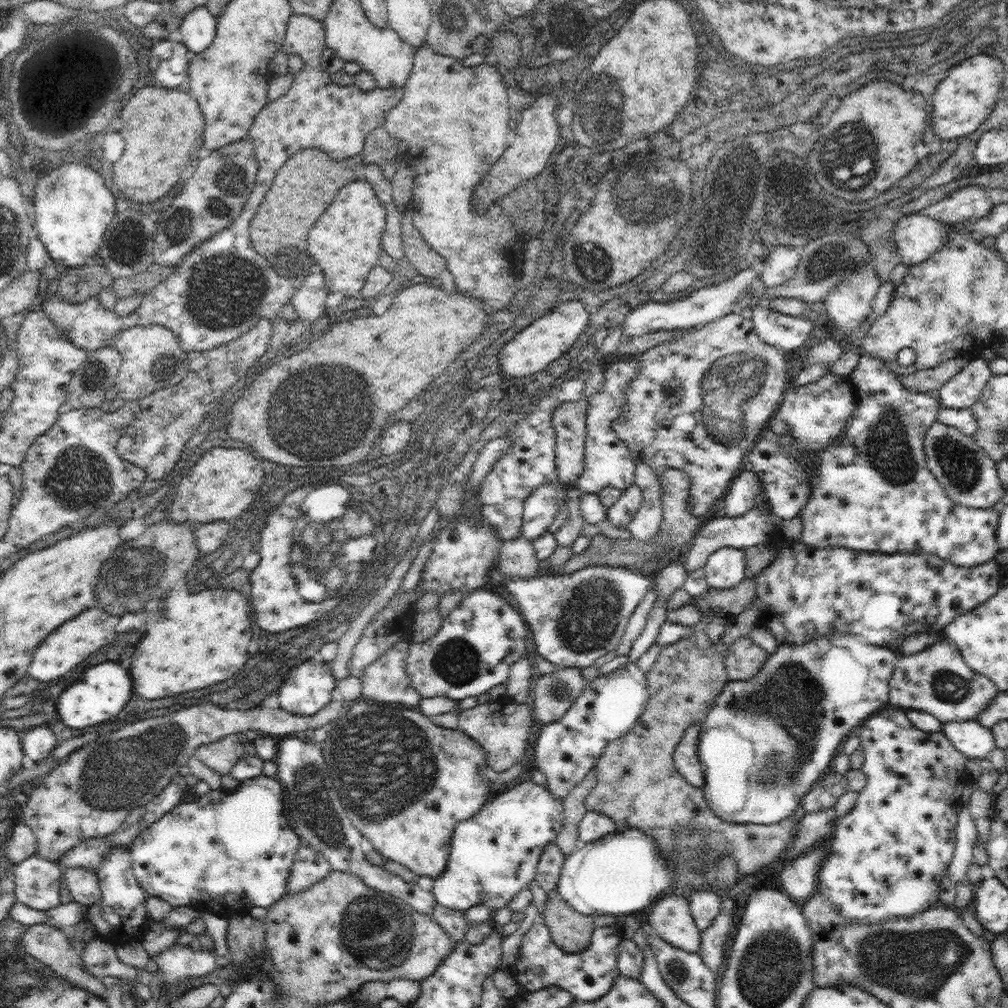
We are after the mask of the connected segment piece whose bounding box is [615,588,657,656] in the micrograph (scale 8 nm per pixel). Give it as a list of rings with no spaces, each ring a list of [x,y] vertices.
[[[649,588],[645,597],[640,601],[640,604],[636,607],[636,610],[629,618],[625,633],[622,640],[615,650],[620,656],[627,656],[631,651],[633,642],[640,636],[640,633],[644,630],[647,623],[648,615],[653,610],[657,600],[657,592],[654,588]]]

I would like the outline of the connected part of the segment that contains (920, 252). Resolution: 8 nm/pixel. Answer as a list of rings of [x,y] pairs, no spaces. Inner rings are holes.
[[[924,213],[908,214],[895,223],[893,242],[900,260],[907,267],[920,264],[936,250],[940,250],[950,236],[954,225],[946,225],[926,217]]]

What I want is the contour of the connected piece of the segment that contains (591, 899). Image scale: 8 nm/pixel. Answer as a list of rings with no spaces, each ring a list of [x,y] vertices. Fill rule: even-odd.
[[[630,828],[582,844],[576,852],[565,857],[556,889],[574,910],[582,914],[633,913],[670,891],[674,869],[674,863],[662,857],[653,838]]]

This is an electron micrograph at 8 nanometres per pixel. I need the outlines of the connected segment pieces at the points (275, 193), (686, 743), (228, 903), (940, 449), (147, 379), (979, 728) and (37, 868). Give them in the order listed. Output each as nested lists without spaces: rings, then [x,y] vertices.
[[[304,149],[294,153],[278,170],[273,185],[250,222],[250,240],[258,254],[272,260],[280,276],[303,279],[322,273],[308,254],[306,236],[326,206],[334,201],[337,192],[357,178],[356,172],[364,164],[362,157],[358,153],[346,159],[333,159],[322,149]]]
[[[701,722],[688,726],[684,736],[674,754],[674,765],[676,770],[695,787],[703,788],[705,783],[704,771],[702,770],[698,756],[699,734]]]
[[[264,774],[241,781],[240,786],[232,791],[224,788],[213,790],[210,789],[205,795],[199,795],[196,801],[181,802],[170,812],[167,812],[160,820],[157,820],[151,827],[145,828],[138,834],[132,846],[130,846],[131,863],[138,884],[149,894],[166,900],[173,907],[188,906],[197,910],[199,913],[212,912],[220,918],[229,919],[238,914],[246,914],[254,906],[262,908],[271,907],[277,900],[280,900],[286,894],[285,886],[288,875],[290,874],[294,859],[303,841],[290,826],[288,817],[285,815],[284,788],[278,779],[274,779]]]
[[[936,419],[926,433],[923,447],[925,459],[938,485],[960,506],[968,508],[992,508],[1003,500],[1005,487],[997,475],[997,465],[976,444],[973,436],[960,432],[955,426],[948,426]]]
[[[134,323],[134,326],[119,332],[118,336],[112,340],[112,344],[110,345],[114,347],[122,357],[116,381],[116,386],[119,390],[118,396],[125,402],[138,402],[141,398],[152,394],[155,390],[182,382],[182,379],[188,372],[189,360],[187,352],[184,352],[182,348],[180,348],[178,342],[179,339],[172,330],[160,325],[148,325],[144,327]]]
[[[974,720],[944,723],[943,730],[952,747],[968,759],[988,760],[996,748],[992,730]]]
[[[38,854],[15,863],[15,895],[18,902],[36,910],[50,910],[61,902],[59,897],[62,866]]]

